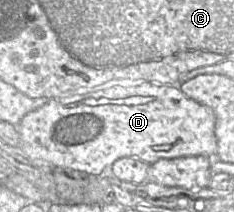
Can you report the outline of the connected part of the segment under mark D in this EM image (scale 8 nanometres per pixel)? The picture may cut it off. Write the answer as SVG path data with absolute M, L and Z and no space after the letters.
M121 80L110 88L81 91L48 101L27 113L18 124L20 149L31 159L43 160L57 167L89 175L108 173L111 165L123 157L134 157L147 164L160 159L187 156L217 158L215 115L212 109L187 97L179 85L162 85L145 80Z

